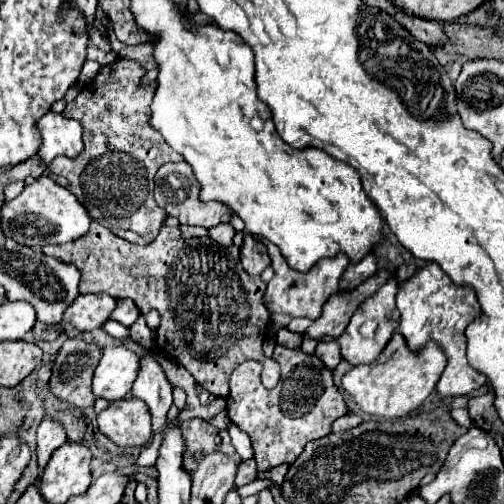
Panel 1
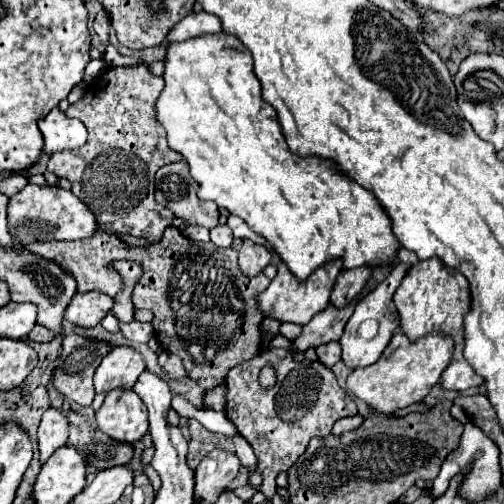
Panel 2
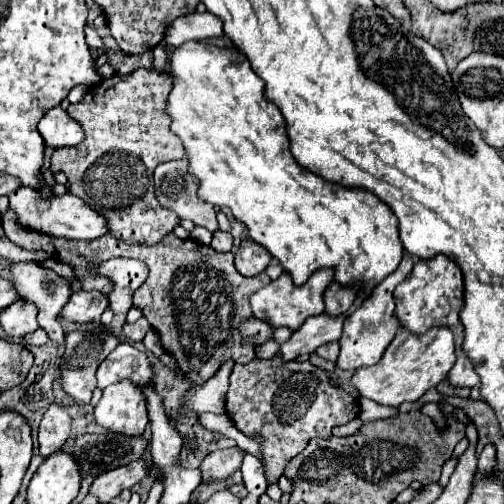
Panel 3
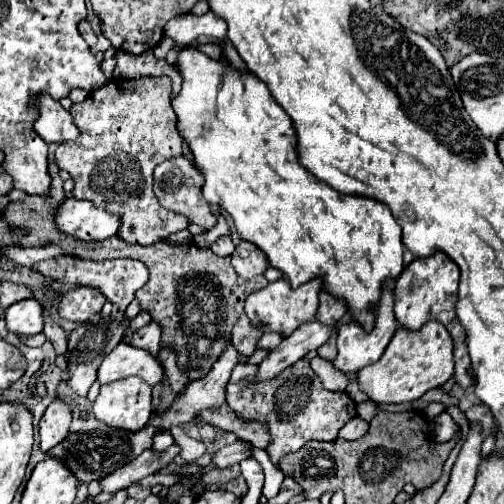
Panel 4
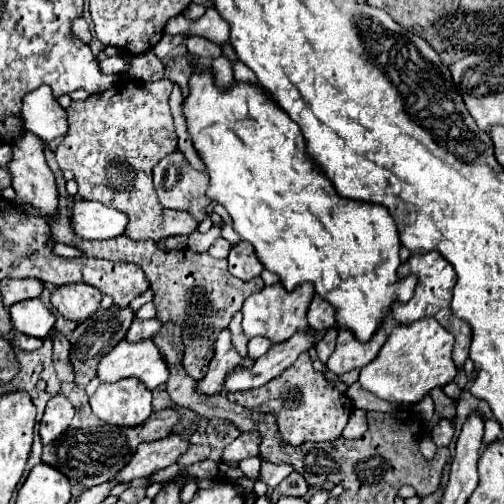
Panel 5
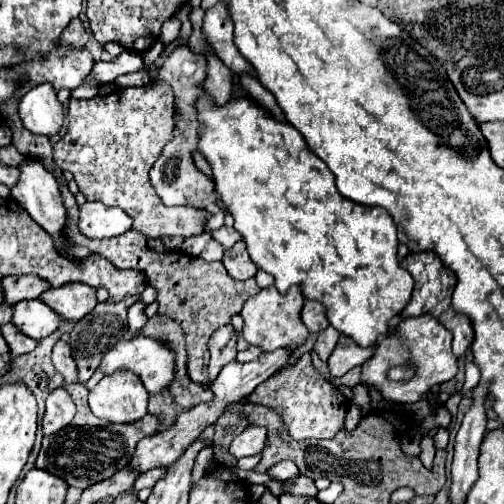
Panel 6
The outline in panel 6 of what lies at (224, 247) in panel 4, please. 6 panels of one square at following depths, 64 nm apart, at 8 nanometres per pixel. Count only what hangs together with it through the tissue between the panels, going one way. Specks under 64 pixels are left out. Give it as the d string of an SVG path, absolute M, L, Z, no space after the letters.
M210 240L210 242L208 242L208 246L200 252L200 256L198 256L198 258L208 260L208 262L214 262L214 260L222 260L222 254L224 254L224 248L222 248L218 242Z

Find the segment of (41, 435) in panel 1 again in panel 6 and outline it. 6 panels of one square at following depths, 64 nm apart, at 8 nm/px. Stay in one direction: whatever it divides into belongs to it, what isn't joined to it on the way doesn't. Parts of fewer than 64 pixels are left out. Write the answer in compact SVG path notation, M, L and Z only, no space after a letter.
M64 386L56 388L48 398L46 398L46 414L42 418L42 432L46 436L62 430L72 422L76 414L76 404L72 402L70 394L64 390Z

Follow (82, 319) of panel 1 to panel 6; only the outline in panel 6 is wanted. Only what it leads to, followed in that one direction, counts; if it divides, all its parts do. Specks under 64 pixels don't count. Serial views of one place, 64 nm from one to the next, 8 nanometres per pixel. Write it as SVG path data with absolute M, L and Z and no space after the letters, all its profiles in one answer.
M64 284L40 294L40 300L66 320L80 320L98 304L96 290L88 284Z

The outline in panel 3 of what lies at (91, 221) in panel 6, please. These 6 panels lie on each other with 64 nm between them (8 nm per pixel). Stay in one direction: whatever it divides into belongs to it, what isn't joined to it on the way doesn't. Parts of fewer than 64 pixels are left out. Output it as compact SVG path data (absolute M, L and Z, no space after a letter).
M22 186L16 192L12 192L8 198L10 198L10 208L18 214L20 224L36 228L40 232L46 232L46 234L52 234L52 236L76 238L76 240L96 240L96 238L110 232L108 222L104 220L104 216L100 216L84 200L76 198L70 192L66 192L64 196L52 196L48 200L42 200L36 190Z

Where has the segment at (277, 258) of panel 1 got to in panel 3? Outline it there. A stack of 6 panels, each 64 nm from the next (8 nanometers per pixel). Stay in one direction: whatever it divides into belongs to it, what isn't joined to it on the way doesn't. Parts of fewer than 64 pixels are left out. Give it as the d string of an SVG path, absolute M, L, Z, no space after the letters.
M320 270L320 272L314 272L304 286L294 286L292 278L284 272L280 278L272 280L266 288L262 288L262 290L258 290L250 296L252 316L260 318L260 320L266 320L272 328L286 326L290 330L296 330L306 322L306 318L318 316L318 314L324 312L322 294L324 294L326 286L332 282L332 276L334 276L332 270Z

